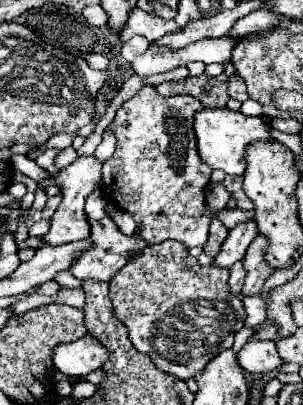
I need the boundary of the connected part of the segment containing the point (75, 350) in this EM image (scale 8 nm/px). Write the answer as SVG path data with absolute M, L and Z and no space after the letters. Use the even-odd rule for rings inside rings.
M82 336L70 344L58 344L52 352L52 364L66 376L86 376L108 360L108 350L92 336Z

